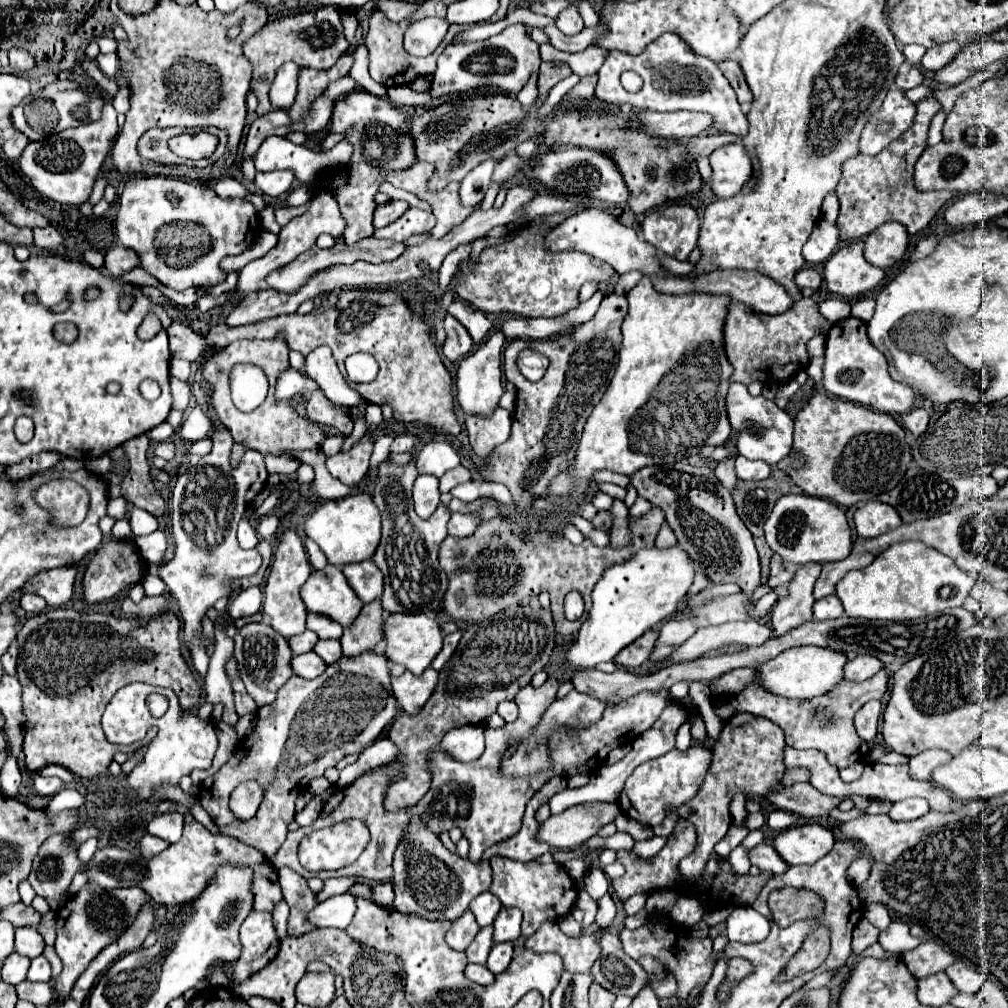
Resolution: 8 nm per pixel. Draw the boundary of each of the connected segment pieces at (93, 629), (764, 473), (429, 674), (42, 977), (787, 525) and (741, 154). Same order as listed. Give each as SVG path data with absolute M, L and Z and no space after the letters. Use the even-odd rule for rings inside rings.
M56 608L46 614L28 618L16 636L20 646L18 680L22 684L24 714L28 716L22 744L25 768L38 772L48 764L60 764L80 778L94 780L106 776L108 764L118 752L118 746L106 742L100 718L110 698L126 684L146 682L154 686L172 688L180 700L182 710L194 710L200 702L200 686L182 656L178 632L178 618L172 612L152 622L144 622L144 628L140 618L120 618L96 612L80 614L74 608Z
M736 456L736 474L742 480L766 480L770 476L770 470L772 466L768 462Z
M426 668L420 678L404 672L400 678L392 680L392 694L406 714L418 714L432 696L436 682L438 682L438 672L432 668Z
M44 956L32 960L26 980L30 982L50 982L50 962Z
M786 494L772 508L766 524L766 542L768 546L790 564L808 564L808 562L834 562L844 560L852 550L852 532L846 520L846 514L828 500L806 496L806 494Z
M742 140L716 148L710 154L710 166L714 172L712 174L712 192L718 198L736 196L744 188L744 184L748 184L754 176L752 160L750 160Z

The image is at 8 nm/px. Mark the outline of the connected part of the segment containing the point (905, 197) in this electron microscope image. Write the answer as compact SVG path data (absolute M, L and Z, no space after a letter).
M928 98L916 104L916 122L912 124L912 130L908 134L902 134L892 142L888 148L884 148L876 156L864 156L856 154L848 158L842 164L842 178L838 182L838 198L840 198L840 240L858 240L862 236L868 236L872 230L886 222L900 222L906 226L910 234L916 234L928 226L928 222L936 216L936 212L954 198L950 190L938 190L938 192L918 192L912 182L912 170L918 160L918 156L926 148L928 138L928 126L932 116L940 110L938 100Z

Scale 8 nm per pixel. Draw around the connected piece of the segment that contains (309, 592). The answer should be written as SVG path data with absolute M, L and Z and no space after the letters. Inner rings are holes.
M330 564L324 570L312 572L300 588L300 594L308 612L328 614L342 626L352 624L364 606L364 602L346 582L342 570Z

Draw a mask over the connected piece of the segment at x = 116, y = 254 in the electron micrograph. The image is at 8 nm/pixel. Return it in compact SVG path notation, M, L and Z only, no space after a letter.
M124 246L111 247L106 256L104 256L104 268L110 272L110 276L120 278L122 274L130 272L132 268L136 268L140 264L140 260L136 258L134 250L128 250Z

